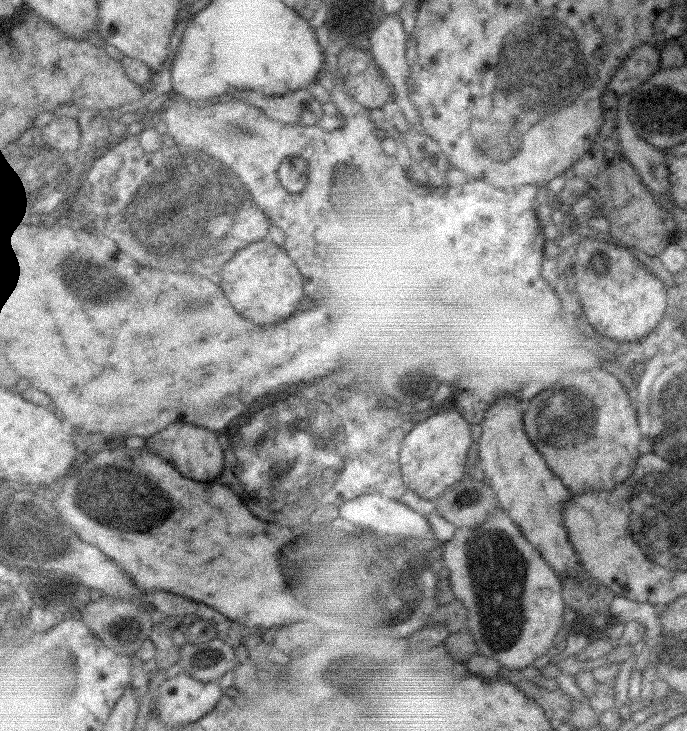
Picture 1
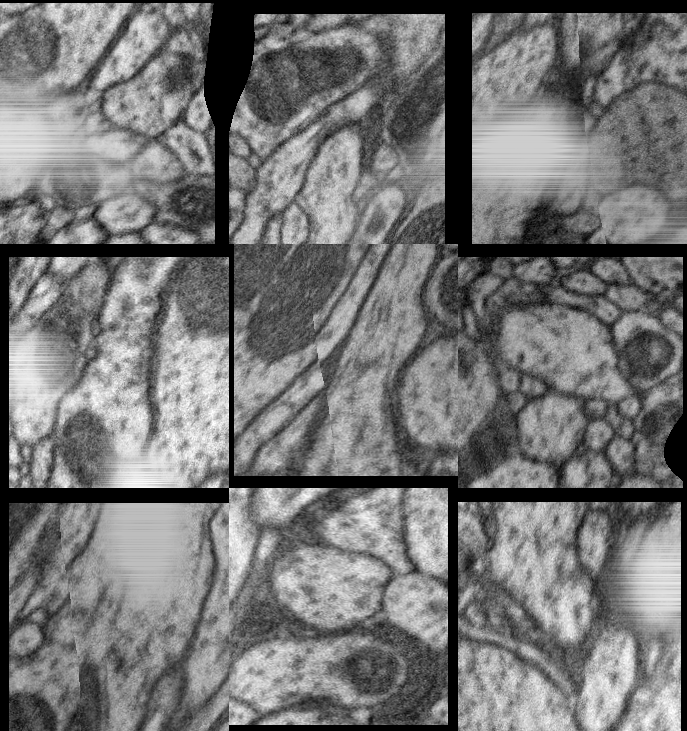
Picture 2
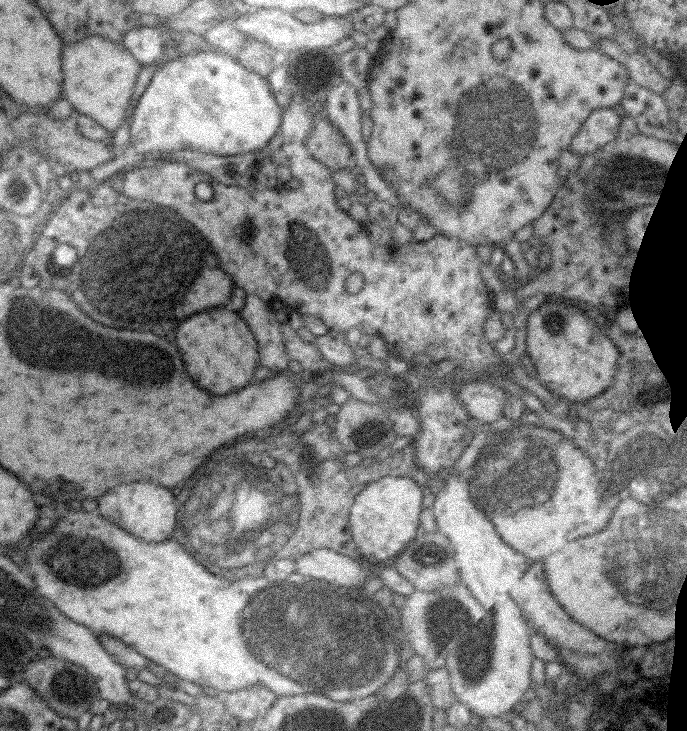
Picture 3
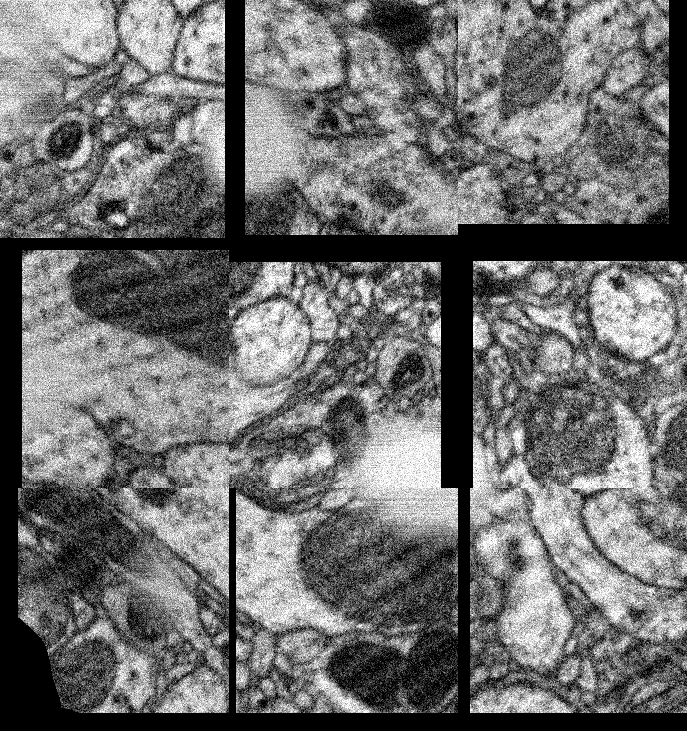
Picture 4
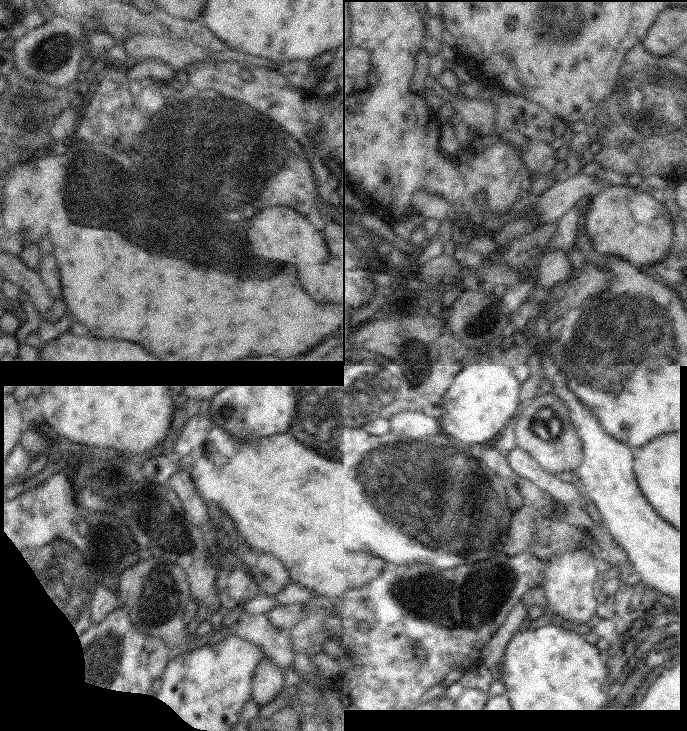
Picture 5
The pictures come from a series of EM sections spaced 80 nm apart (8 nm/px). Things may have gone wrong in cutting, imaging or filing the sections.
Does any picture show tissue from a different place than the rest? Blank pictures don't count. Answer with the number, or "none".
2

